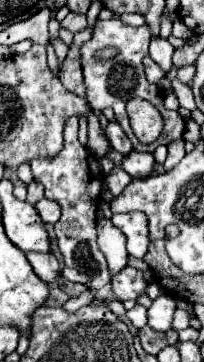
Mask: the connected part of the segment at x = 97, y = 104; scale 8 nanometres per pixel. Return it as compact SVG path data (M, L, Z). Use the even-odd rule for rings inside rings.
M111 18L111 20L97 20L95 24L95 30L93 30L93 36L89 42L83 44L81 48L81 62L83 62L83 76L85 76L85 86L87 86L87 98L89 98L89 104L93 110L103 110L103 108L113 108L115 112L115 118L117 122L121 124L121 128L125 130L125 134L129 136L129 140L133 142L133 148L135 150L141 150L141 152L153 152L159 142L153 142L153 144L141 144L131 126L129 126L129 118L127 118L127 112L125 112L125 104L129 98L145 98L149 100L163 116L165 120L165 128L161 134L173 134L173 140L179 140L183 136L183 130L185 130L185 120L179 116L179 112L175 110L165 110L163 106L163 94L159 90L159 86L153 86L147 82L145 74L143 74L143 64L141 64L141 58L147 54L147 48L149 48L149 42L151 42L151 34L149 34L149 26L139 26L139 28L133 28L133 26L127 26L123 24L119 18ZM105 46L115 46L119 48L119 56L109 60L109 62L95 62L93 60L93 54L95 50L101 50Z

